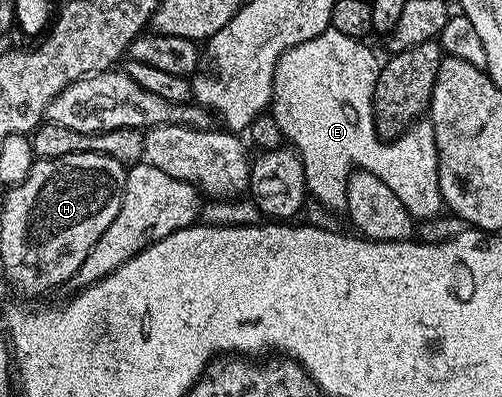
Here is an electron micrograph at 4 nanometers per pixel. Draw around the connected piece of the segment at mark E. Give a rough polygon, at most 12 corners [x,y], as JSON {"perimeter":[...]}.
{"perimeter":[[330,28],[277,62],[271,103],[306,191],[356,168],[414,219],[443,210],[433,123],[377,133],[379,59]]}

